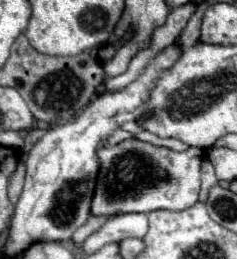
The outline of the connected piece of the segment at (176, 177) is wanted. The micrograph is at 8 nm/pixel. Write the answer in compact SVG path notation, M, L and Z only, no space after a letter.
M126 139L118 145L104 145L98 149L100 169L92 197L92 215L122 215L148 213L156 209L182 211L198 203L200 165L206 153L198 147L186 151L172 151L156 147L140 139Z

